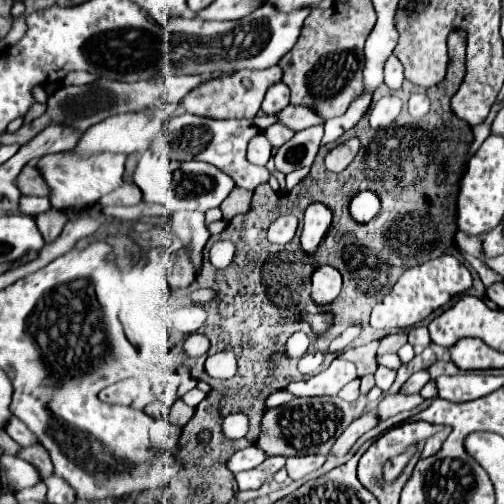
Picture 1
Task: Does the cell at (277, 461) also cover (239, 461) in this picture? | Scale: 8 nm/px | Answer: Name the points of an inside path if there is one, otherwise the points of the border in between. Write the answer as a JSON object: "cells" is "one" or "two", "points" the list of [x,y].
{"cells":"two","points":[[235,475],[256,468],[267,457]]}

